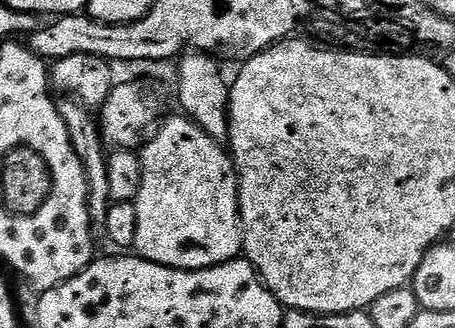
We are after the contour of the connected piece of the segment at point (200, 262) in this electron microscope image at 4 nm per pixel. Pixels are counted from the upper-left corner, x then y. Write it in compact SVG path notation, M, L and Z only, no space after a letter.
M179 117L161 121L160 131L139 151L142 188L135 201L138 236L134 250L141 258L175 270L209 270L242 254L236 163L196 122Z

